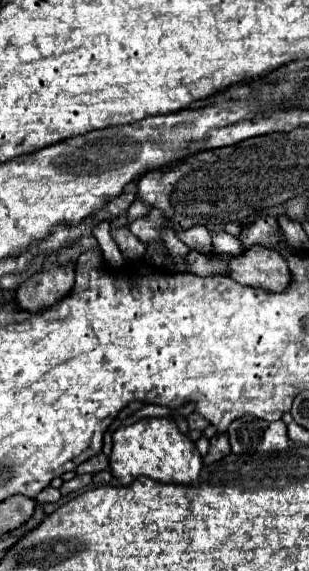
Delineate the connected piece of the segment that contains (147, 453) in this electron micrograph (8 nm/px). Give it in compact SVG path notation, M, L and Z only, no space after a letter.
M153 417L141 419L129 427L119 427L113 433L113 451L109 455L109 469L123 485L133 483L133 479L141 475L163 483L197 485L201 471L201 455L195 443L179 431L173 419Z

